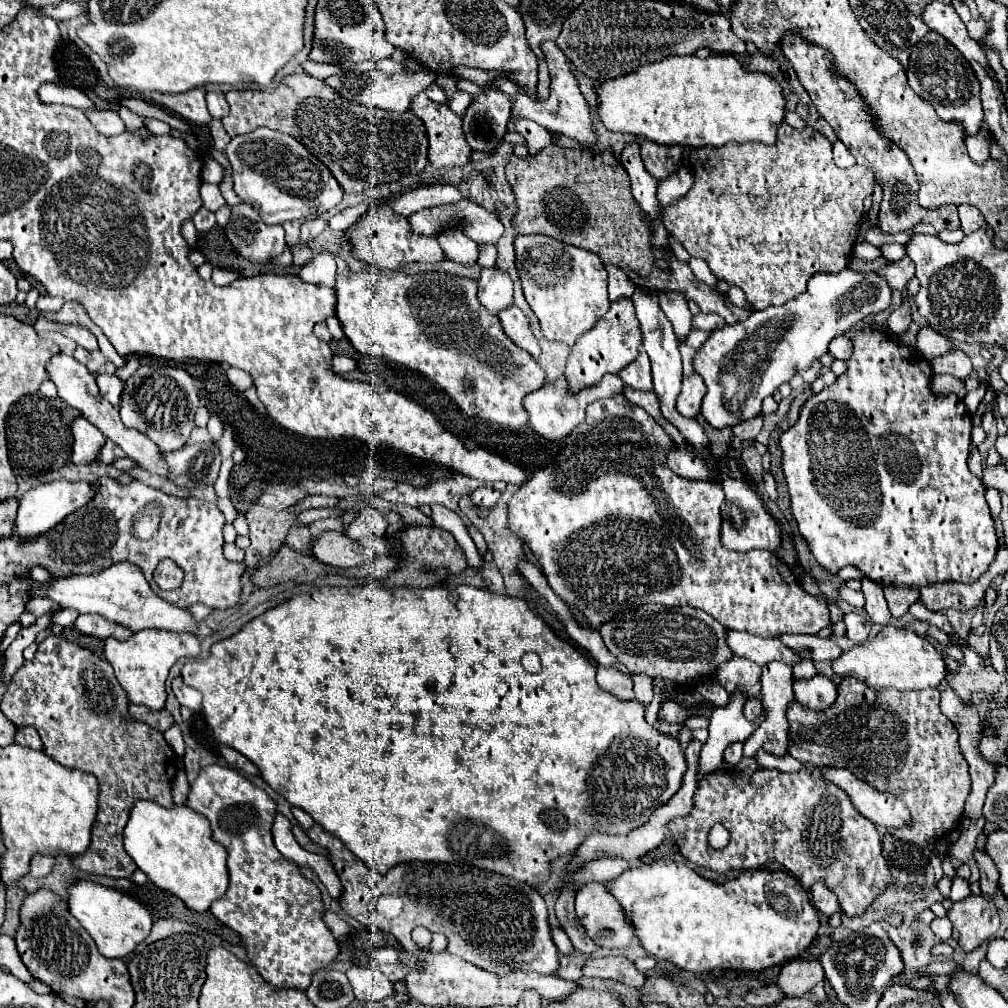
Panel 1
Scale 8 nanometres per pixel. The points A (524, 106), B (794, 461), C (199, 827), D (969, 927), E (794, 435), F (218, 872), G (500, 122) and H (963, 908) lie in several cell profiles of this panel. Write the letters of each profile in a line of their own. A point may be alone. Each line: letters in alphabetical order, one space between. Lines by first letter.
A
B E
C F
D H
G

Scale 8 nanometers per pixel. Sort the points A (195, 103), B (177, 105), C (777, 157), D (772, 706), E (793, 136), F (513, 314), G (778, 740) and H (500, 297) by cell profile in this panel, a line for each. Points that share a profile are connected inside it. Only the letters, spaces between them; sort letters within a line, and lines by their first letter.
A B
C E
D G
F
H

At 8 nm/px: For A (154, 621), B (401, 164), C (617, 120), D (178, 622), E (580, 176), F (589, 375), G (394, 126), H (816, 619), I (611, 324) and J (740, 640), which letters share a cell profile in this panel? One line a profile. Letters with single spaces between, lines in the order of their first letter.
A D
B G
C
E
F I
H
J

